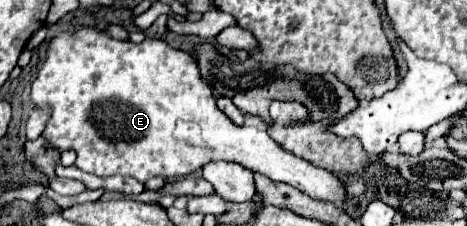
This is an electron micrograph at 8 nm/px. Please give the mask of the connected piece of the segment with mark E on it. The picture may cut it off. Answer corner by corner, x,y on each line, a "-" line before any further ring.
78,26
74,28
72,32
70,30
62,30
60,34
56,34
50,44
48,44
48,50
46,50
46,60
36,76
36,80
32,82
32,102
36,108
50,108
50,118
46,122
46,128
42,132
44,140
54,148
58,150
60,154
62,152
68,152
68,150
74,150
76,152
76,168
80,168
82,172
88,172
88,174
96,174
100,178
108,178
108,176
132,176
136,178
138,182
148,182
150,178
180,178
180,176
188,176
196,170
200,170
204,164
208,164
210,160
234,160
242,166
246,166
248,170
252,172
260,172
264,176
268,176
270,180
274,182
284,182
284,184
292,184
294,188
306,192
310,198
314,200
324,200
324,202
332,202
336,206
342,206
346,200
348,200
348,192
346,192
346,186
342,184
342,180
332,174
332,172
326,172
324,168
318,168
286,150
282,150
268,134
266,134
266,124
262,120
258,120
256,116
250,116
246,114
246,124
244,126
238,126
234,122
228,120
228,116
224,112
218,110
216,106
216,98
212,94
212,88
202,80
200,72
198,72
198,64
196,60
184,52
184,50
178,50
178,48
172,48
168,46
164,40
158,40
158,38
144,38
144,42
140,44
134,44
132,40
114,40
106,30
102,28
96,28
96,26

